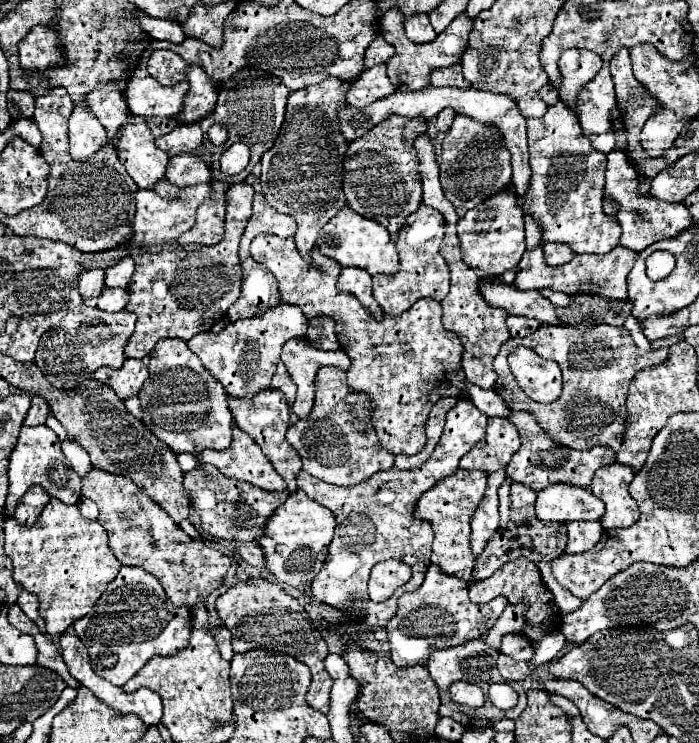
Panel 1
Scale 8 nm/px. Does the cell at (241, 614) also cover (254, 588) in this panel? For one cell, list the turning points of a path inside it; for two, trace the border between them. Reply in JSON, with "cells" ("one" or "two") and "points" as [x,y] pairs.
{"cells":"one","points":[[240,601]]}

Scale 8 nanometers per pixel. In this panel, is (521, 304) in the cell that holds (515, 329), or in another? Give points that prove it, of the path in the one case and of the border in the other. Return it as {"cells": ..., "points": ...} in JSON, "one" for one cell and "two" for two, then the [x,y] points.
{"cells":"two","points":[[508,315],[524,316],[525,318],[534,318],[535,320],[538,320],[540,324]]}

